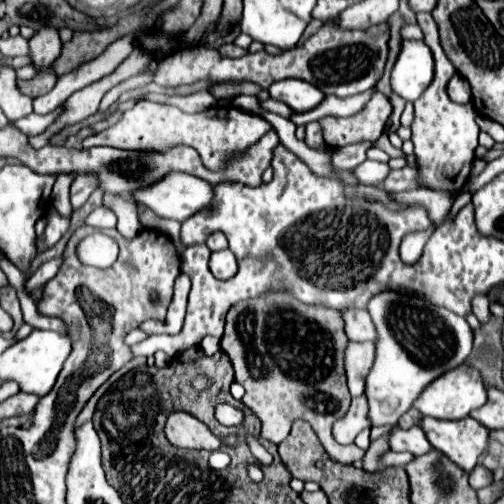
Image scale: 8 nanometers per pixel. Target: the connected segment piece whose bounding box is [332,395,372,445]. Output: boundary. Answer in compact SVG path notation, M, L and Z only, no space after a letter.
M366 395L354 397L352 405L350 405L350 411L346 413L344 419L340 419L334 425L332 435L338 443L348 445L348 443L354 443L356 435L362 429L370 429L370 425L372 423L370 423L370 417L368 417L368 399L366 399Z

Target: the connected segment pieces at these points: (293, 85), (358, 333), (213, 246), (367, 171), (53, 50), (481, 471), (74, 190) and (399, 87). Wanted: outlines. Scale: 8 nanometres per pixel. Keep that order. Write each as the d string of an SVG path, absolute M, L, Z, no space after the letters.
M284 79L268 89L272 99L284 101L296 113L306 113L318 107L324 101L324 93L312 87L312 83L304 83L300 79Z
M344 311L342 313L344 323L346 323L346 331L350 341L370 341L376 343L378 341L378 333L376 327L368 315L368 311Z
M216 231L216 233L212 233L212 235L206 239L206 245L210 247L210 251L220 251L220 249L228 248L228 241L224 233Z
M366 159L360 167L354 169L356 177L360 177L364 183L380 183L380 179L384 175L388 175L390 167L386 163L380 163L380 161L370 161Z
M48 27L40 29L28 43L30 57L36 67L50 67L62 53L62 41L58 37L58 31L52 31Z
M476 465L474 471L470 473L470 487L472 487L474 491L480 491L480 489L492 485L492 483L494 483L494 475L492 475L492 471L488 471L484 465Z
M78 175L70 187L70 203L74 209L82 207L90 193L96 191L96 179L88 179L88 175Z
M402 41L402 51L392 69L392 91L408 103L416 103L434 79L434 57L422 41Z

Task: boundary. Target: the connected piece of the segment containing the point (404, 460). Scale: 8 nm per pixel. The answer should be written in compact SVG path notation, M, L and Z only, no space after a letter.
M388 451L388 455L384 455L382 463L386 467L406 467L410 463L410 459L414 459L414 455L410 453L394 453L394 451Z

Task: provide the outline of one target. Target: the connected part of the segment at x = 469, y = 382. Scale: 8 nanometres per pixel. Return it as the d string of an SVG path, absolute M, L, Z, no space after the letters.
M460 365L424 389L424 395L420 395L420 401L416 401L416 409L422 415L430 415L434 419L464 419L474 409L480 409L486 403L486 399L488 399L488 391L484 387L480 371L468 365Z

